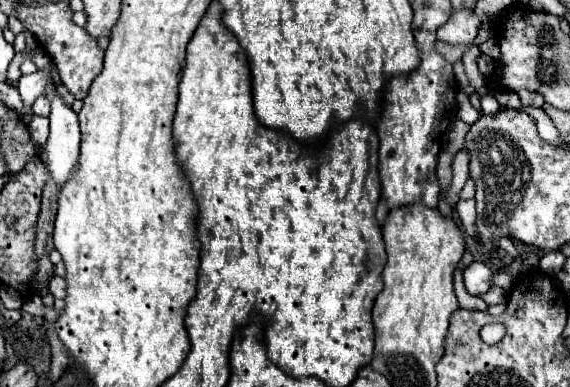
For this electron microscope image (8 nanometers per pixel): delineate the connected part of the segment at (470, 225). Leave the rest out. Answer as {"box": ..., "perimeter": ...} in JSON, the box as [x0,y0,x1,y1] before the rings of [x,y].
{"box":[455,198,477,240],"perimeter":[[[469,198],[469,200],[459,200],[457,206],[455,206],[461,222],[463,222],[463,228],[465,232],[477,240],[477,230],[475,230],[475,200]]]}

